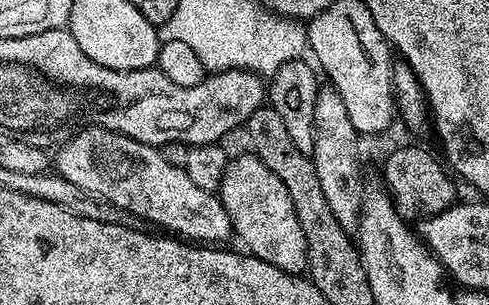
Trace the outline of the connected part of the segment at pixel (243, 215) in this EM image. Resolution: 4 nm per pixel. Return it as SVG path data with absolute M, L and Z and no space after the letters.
M255 154L237 156L228 161L225 173L221 179L219 199L221 205L227 210L229 220L233 223L236 239L241 239L246 244L248 255L258 256L263 262L271 266L279 266L279 270L301 274L309 267L307 258L307 238L303 234L303 226L299 226L299 218L291 206L291 194L287 194L287 186L279 182L279 174L271 174L267 166Z

